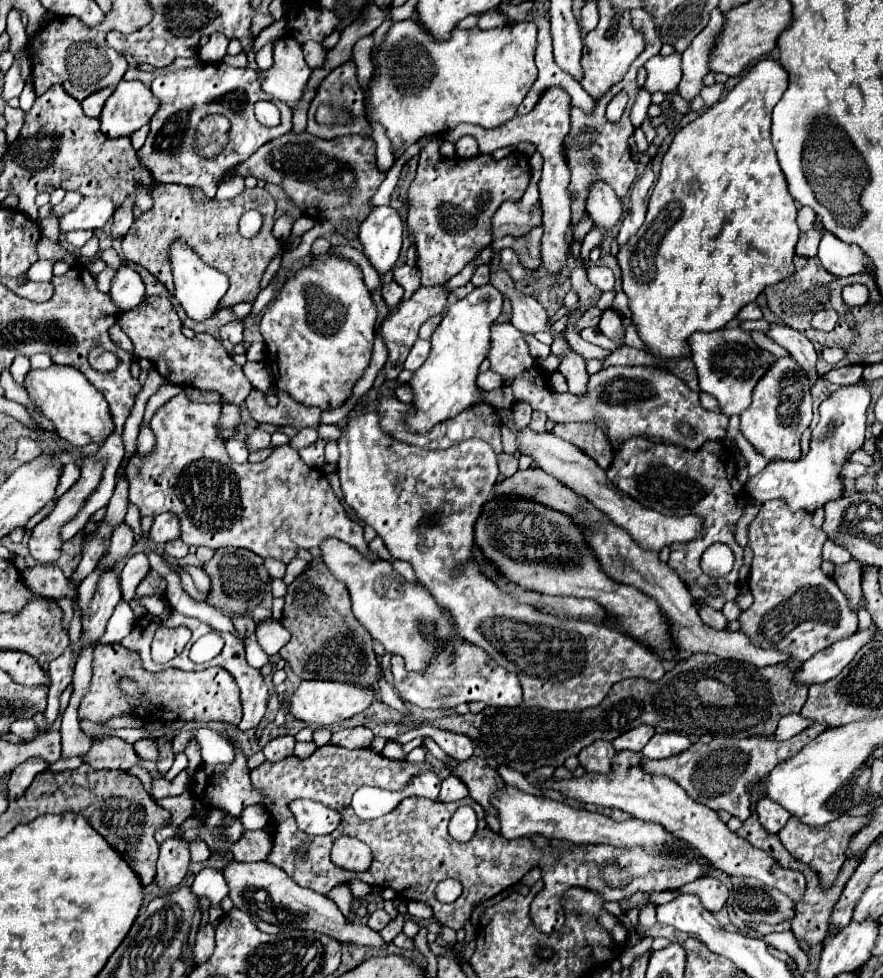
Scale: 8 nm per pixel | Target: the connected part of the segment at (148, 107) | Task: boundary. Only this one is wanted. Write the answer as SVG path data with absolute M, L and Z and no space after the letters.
M120 81L100 113L100 131L104 131L104 135L108 135L110 139L132 135L142 125L150 123L156 109L158 109L158 99L152 95L150 87L146 87L142 81Z

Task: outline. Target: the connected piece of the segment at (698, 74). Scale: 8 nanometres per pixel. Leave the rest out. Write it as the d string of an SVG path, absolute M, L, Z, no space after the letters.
M714 9L710 13L710 23L706 29L694 39L694 43L682 53L682 81L678 85L678 93L684 99L694 99L702 87L704 77L710 73L710 57L714 51L714 41L718 39L724 27L724 13Z

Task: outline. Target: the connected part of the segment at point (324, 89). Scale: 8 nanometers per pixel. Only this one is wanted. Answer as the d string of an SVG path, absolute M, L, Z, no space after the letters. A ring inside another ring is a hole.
M342 63L340 67L336 67L328 77L322 79L322 83L317 90L317 93L310 104L308 110L307 128L306 131L316 137L331 140L334 137L340 137L340 135L350 135L350 133L356 133L356 135L363 135L365 137L371 137L372 127L367 121L364 113L364 93L358 85L358 77L356 77L356 65L354 63ZM322 103L334 103L334 105L344 105L350 107L350 113L352 113L353 121L352 125L342 125L342 127L329 127L327 125L320 125L315 119L315 113L319 105Z

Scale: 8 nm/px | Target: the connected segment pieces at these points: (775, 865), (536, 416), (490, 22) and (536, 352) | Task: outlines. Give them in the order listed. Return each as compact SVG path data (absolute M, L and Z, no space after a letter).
M620 751L614 759L614 771L612 775L592 775L584 773L580 779L570 779L570 781L552 781L548 779L542 787L546 789L556 789L564 797L574 797L580 803L594 803L602 807L614 807L630 813L632 817L646 819L660 823L666 831L676 835L678 839L684 839L688 845L692 845L702 857L710 861L712 867L724 871L730 877L754 877L762 881L768 887L774 887L788 895L794 903L798 903L804 897L806 891L806 879L800 871L786 869L782 867L772 855L766 851L760 851L752 847L748 841L740 839L736 833L732 833L726 823L722 823L716 815L716 811L696 803L686 795L686 791L676 785L668 777L652 777L646 775L640 769L640 757L642 753L634 751Z
M534 411L532 413L532 421L530 421L530 429L536 433L544 433L546 431L546 415L542 411Z
M496 9L490 13L482 13L478 17L478 27L480 29L492 29L492 27L502 27L508 25L508 17L504 13L498 13Z
M524 334L524 340L530 345L530 353L534 355L536 359L546 359L550 352L550 346L541 343L532 334Z

